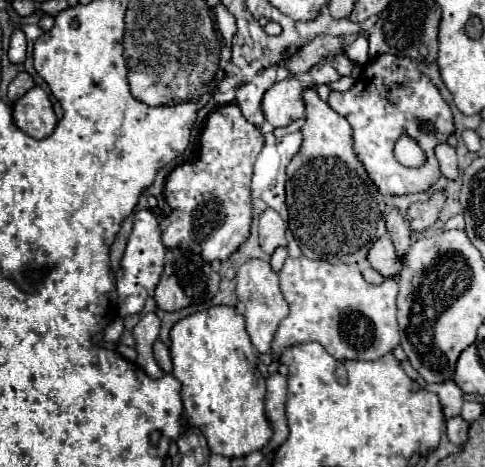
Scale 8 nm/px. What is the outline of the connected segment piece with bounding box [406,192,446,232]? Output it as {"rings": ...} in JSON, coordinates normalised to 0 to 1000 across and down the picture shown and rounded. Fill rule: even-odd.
{"rings":[[[891,411],[891,424],[882,433],[858,433],[841,445],[841,480],[849,497],[874,497],[882,493],[899,471],[903,471],[903,454],[915,441],[920,420],[911,411]]]}

